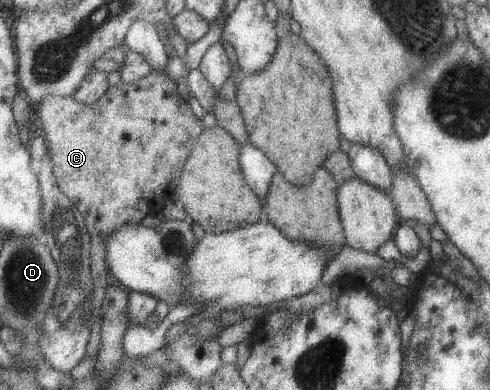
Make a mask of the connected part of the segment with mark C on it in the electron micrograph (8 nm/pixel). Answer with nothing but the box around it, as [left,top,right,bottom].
[38,70,203,357]

